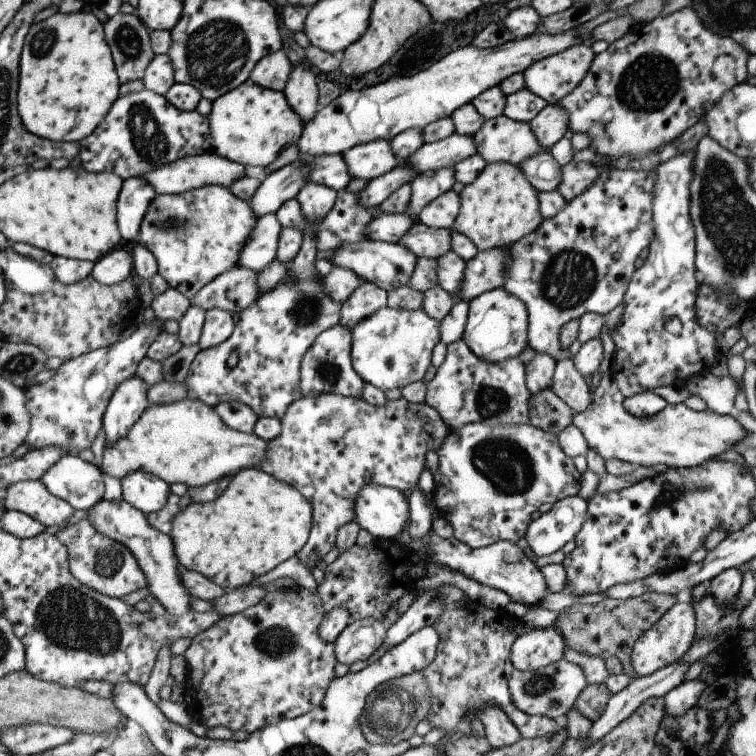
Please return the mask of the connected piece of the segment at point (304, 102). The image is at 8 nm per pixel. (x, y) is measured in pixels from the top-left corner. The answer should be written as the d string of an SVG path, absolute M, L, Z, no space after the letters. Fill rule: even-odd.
M301 63L292 66L285 86L282 88L287 104L305 124L317 112L317 77Z

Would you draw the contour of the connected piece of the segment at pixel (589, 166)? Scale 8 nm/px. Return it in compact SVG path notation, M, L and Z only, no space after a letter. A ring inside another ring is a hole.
M571 161L560 168L560 183L556 191L568 203L579 196L600 174L602 169L593 163Z

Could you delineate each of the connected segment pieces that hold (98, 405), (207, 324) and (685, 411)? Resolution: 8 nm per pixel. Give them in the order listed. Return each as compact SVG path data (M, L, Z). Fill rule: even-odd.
M161 319L136 324L136 329L124 340L64 361L56 368L53 378L39 381L24 390L26 407L30 412L30 428L24 443L33 448L57 445L64 455L77 455L90 446L102 426L102 418L113 391L125 379L133 376L136 366L146 356L148 346L163 331Z
M209 309L204 313L204 325L197 344L201 349L221 344L233 332L231 314L221 309Z
M603 375L595 388L595 392L593 392L593 403L587 407L587 410L574 413L572 416L572 424L581 431L589 445L589 449L593 449L605 461L618 458L619 460L627 461L632 466L689 468L700 465L707 459L712 459L713 456L719 456L719 454L731 450L737 442L741 442L748 434L741 427L741 424L729 414L717 414L712 410L693 411L685 407L684 403L669 403L656 415L636 417L625 412L622 405L623 399L624 396L619 392L614 380L609 375Z

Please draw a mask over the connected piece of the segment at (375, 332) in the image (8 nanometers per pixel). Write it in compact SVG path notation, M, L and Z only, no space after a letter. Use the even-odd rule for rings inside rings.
M385 306L352 326L350 335L353 370L364 383L385 392L423 380L430 365L431 351L440 341L440 322L427 316L421 309L393 310Z

